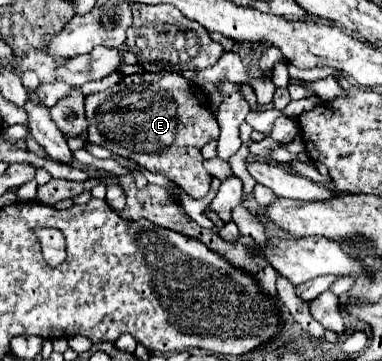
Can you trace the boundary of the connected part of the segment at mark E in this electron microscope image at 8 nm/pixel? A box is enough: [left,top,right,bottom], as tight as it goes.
[86,72,218,198]

